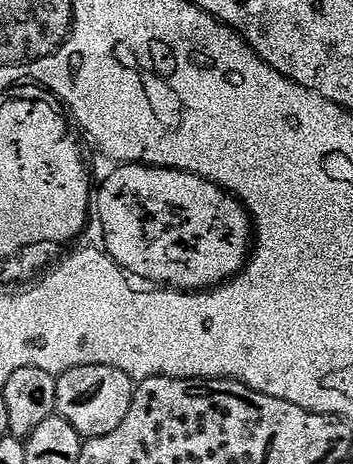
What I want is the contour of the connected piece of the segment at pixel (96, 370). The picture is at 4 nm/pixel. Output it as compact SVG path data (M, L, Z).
M85 365L64 371L56 378L58 414L62 415L84 440L105 437L105 433L113 433L121 421L125 421L125 413L129 413L129 405L135 396L136 384L121 369L109 365Z

